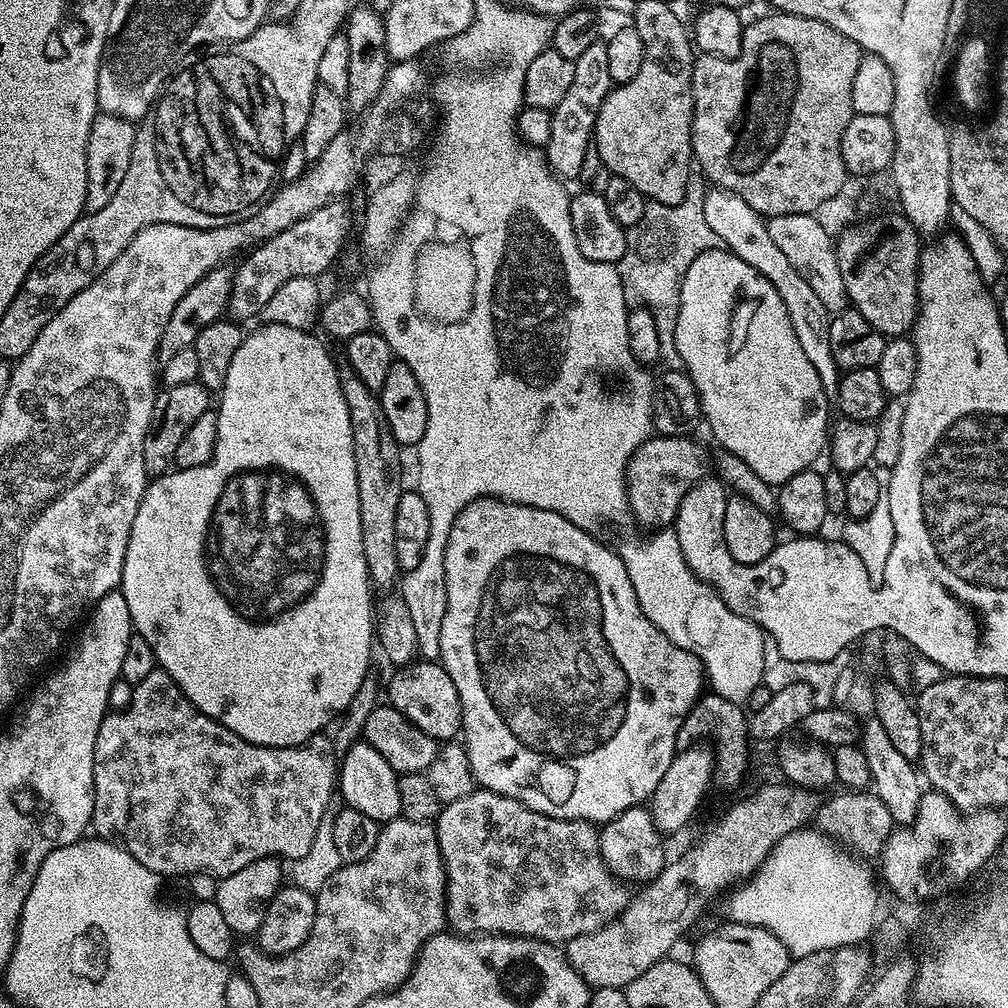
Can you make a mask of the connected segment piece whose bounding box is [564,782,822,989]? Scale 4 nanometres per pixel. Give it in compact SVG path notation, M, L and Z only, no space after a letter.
M787 782L779 783L764 784L753 796L738 801L698 844L686 849L677 860L669 859L663 870L637 891L641 891L637 896L635 893L620 916L590 934L576 935L568 941L564 948L565 956L589 987L626 988L630 982L638 978L639 974L671 953L669 951L723 888L731 889L747 881L759 870L778 841L786 838L786 834L798 832L815 821L816 813L819 812L822 803L821 793L810 788L793 786Z

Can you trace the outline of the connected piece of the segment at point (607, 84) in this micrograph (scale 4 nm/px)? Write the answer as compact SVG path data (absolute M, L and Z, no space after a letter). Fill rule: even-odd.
M597 42L582 53L582 58L574 61L574 82L566 90L566 98L551 109L552 125L550 142L546 145L546 163L561 181L576 180L582 170L582 158L593 143L596 119L602 102L614 85L606 63L606 43Z

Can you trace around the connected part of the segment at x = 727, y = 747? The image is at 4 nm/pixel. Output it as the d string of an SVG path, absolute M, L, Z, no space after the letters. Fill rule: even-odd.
M715 694L701 695L696 705L688 711L682 726L678 730L676 739L677 749L683 750L701 742L708 741L714 745L714 784L720 788L736 788L744 780L744 775L748 772L748 744L750 745L750 720L745 709L739 704L730 702L726 698Z

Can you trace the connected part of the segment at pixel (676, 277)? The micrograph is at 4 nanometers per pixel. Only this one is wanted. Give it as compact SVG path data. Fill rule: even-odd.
M693 174L688 178L688 189L680 204L649 202L642 218L638 218L638 222L633 228L627 229L626 254L622 254L618 265L625 300L628 301L629 305L648 309L649 314L654 318L654 326L658 326L659 363L664 364L663 367L669 372L684 371L682 354L678 354L678 346L676 345L676 327L678 326L678 310L682 298L682 282L686 278L686 270L690 270L690 262L694 262L694 258L698 258L698 254L702 254L707 248L721 247L718 234L714 234L714 230L710 230L710 226L706 226L705 191L705 181L699 175Z

